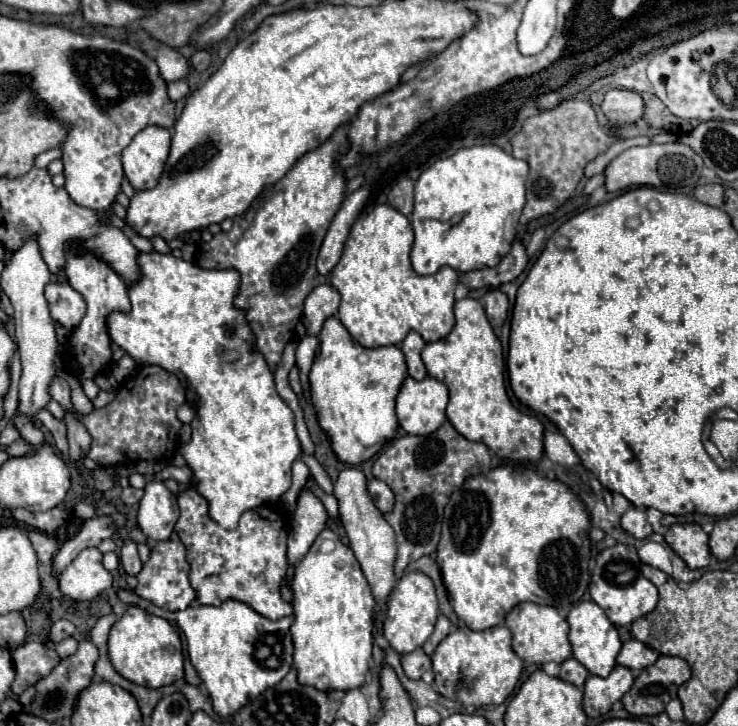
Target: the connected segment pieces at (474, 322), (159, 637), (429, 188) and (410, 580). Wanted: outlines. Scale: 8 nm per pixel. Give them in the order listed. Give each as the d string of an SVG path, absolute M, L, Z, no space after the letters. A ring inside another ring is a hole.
M469 297L457 301L453 331L437 343L427 343L421 359L427 375L447 385L447 419L463 437L485 443L503 461L539 461L543 457L543 425L537 417L523 415L511 405L503 383L503 349L479 301Z
M131 605L125 615L111 627L109 657L121 677L127 677L127 681L137 685L147 685L149 689L159 689L185 677L179 635L173 631L167 619L155 617L135 605Z
M475 145L475 147L459 149L455 155L447 157L447 159L441 159L433 167L425 169L421 173L421 177L417 179L417 183L415 183L415 209L411 213L411 225L413 225L413 231L415 231L415 243L413 243L413 249L411 249L411 265L415 269L415 273L417 275L433 275L445 265L455 269L455 271L461 271L461 273L473 271L473 269L479 269L479 267L495 267L509 253L511 243L515 239L517 225L519 225L519 215L521 215L523 205L525 205L525 179L527 179L527 173L529 173L529 167L527 167L525 161L511 157L509 153L505 153L503 149L499 149L495 145Z
M419 571L405 573L395 583L395 587L389 595L387 613L383 619L383 637L389 641L391 649L395 649L399 655L407 655L407 653L419 649L427 641L427 637L433 633L437 615L439 615L439 609L437 609L433 581Z

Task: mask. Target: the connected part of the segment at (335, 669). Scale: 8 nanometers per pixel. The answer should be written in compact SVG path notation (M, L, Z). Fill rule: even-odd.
M323 529L319 533L309 553L297 565L291 589L293 589L293 615L295 615L295 621L291 625L291 639L295 647L293 667L299 673L299 683L311 685L315 689L323 689L325 693L327 689L339 689L339 691L359 689L369 671L369 659L373 649L375 597L353 551L347 545L343 545L343 541L335 531Z

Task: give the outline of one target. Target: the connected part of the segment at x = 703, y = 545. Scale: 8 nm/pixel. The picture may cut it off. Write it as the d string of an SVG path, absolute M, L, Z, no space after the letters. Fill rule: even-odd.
M675 523L667 529L665 541L691 567L703 569L709 565L709 535L697 523Z

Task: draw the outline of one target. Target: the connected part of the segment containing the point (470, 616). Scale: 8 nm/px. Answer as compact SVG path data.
M501 465L485 475L467 479L463 487L449 497L435 559L453 611L469 629L481 631L503 625L507 613L523 601L557 609L579 603L589 585L589 547L589 515L567 485L555 479L543 479L523 465Z

